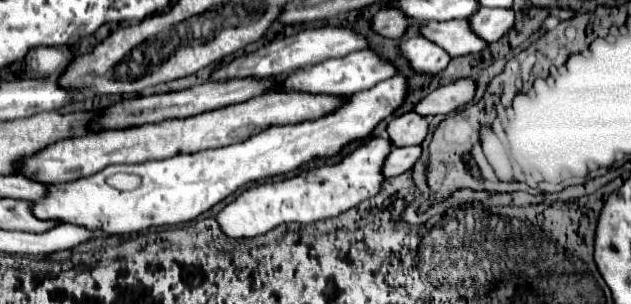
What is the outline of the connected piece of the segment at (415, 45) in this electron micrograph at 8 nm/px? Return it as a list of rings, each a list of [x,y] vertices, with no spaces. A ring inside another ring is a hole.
[[[403,38],[399,44],[399,54],[409,62],[415,74],[437,74],[449,64],[449,56],[433,42],[425,38]]]

